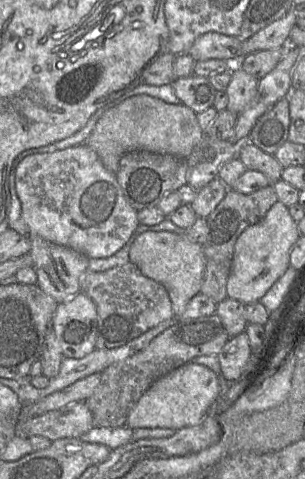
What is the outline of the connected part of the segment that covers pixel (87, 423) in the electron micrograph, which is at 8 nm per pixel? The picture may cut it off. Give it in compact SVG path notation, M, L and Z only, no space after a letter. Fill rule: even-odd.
M85 402L69 403L57 410L34 416L20 426L20 435L44 436L55 441L80 438L94 427L92 413Z

